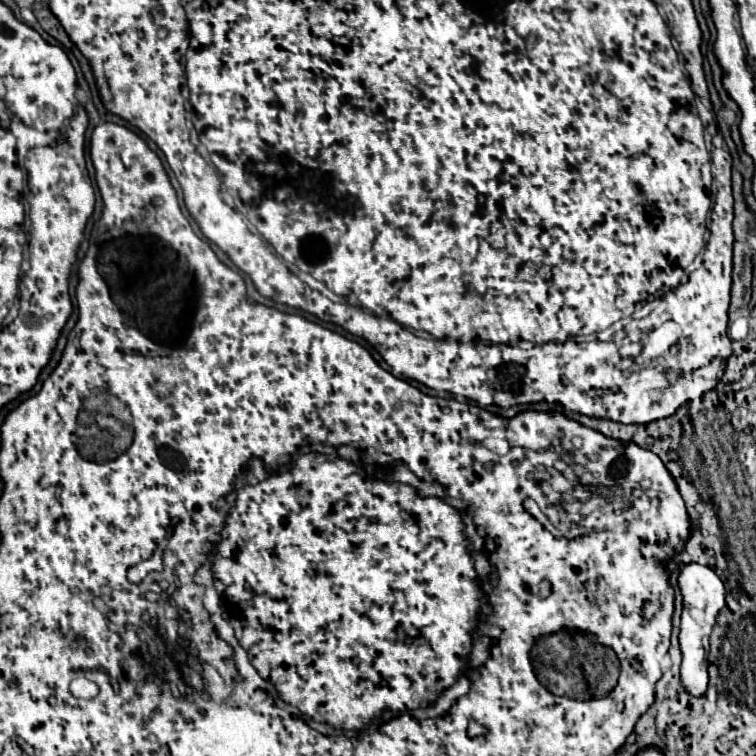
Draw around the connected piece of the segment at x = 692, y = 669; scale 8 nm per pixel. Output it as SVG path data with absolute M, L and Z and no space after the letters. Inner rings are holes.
M687 563L681 565L681 573L677 577L681 595L683 595L683 613L681 613L681 651L683 651L683 663L681 663L681 681L683 687L699 697L707 689L707 653L709 653L709 635L715 625L715 617L725 605L725 587L721 579L715 575L713 569L699 565L699 563Z

